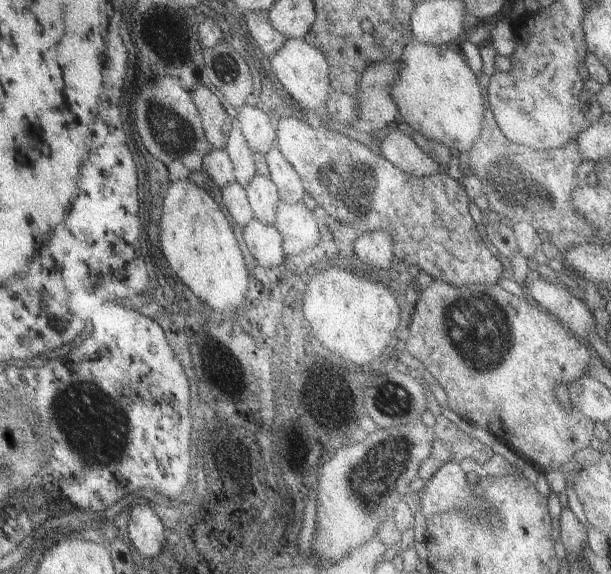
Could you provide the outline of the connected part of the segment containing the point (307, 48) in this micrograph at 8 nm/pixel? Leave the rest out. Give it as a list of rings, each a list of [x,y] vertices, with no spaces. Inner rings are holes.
[[[288,38],[285,44],[269,58],[273,74],[284,92],[299,103],[303,110],[322,116],[323,106],[332,88],[330,86],[327,62],[319,50],[307,44],[302,38]]]

